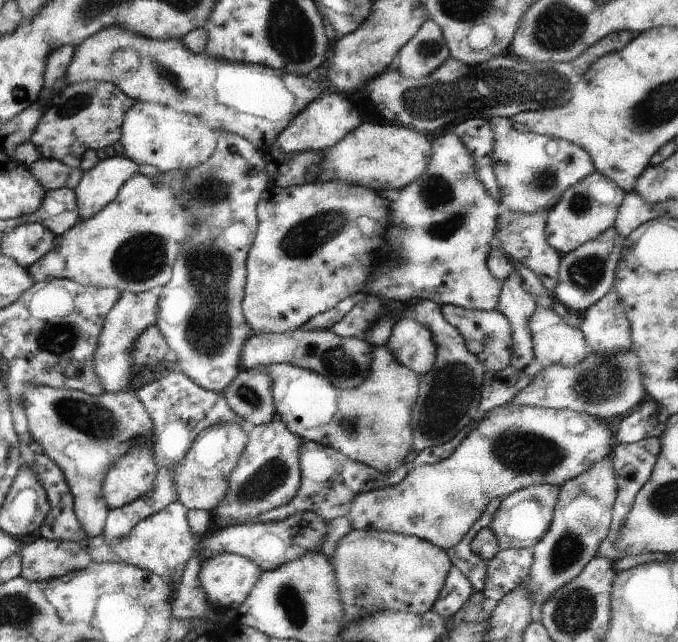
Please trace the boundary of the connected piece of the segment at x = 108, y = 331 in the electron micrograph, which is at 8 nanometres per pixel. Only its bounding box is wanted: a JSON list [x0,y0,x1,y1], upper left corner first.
[93,291,159,393]

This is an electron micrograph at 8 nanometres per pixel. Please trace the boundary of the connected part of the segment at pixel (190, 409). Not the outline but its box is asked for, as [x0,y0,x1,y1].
[103,370,240,542]

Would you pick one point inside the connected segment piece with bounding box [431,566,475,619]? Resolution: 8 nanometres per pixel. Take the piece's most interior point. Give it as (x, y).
(457, 590)

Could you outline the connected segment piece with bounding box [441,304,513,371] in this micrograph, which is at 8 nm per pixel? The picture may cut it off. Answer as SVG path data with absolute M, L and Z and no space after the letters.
M449 304L441 305L441 308L446 319L459 329L470 351L483 361L487 371L499 371L510 366L513 349L512 329L506 316L497 308L488 312Z

